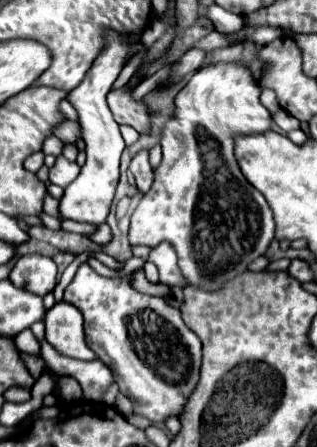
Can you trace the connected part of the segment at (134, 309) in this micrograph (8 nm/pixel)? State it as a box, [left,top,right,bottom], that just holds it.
[65,262,201,424]

